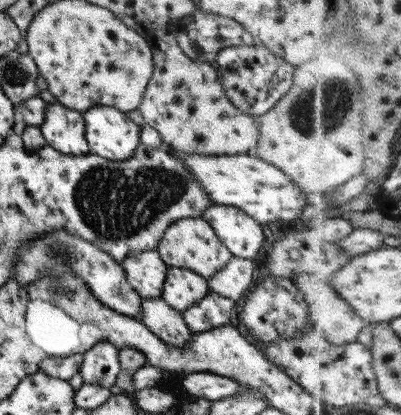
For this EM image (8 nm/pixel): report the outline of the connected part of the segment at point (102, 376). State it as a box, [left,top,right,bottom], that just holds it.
[78,342,120,389]

